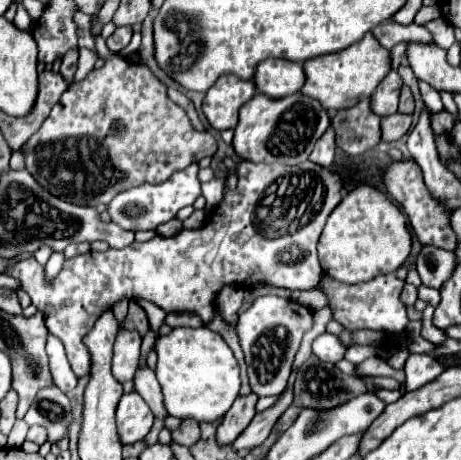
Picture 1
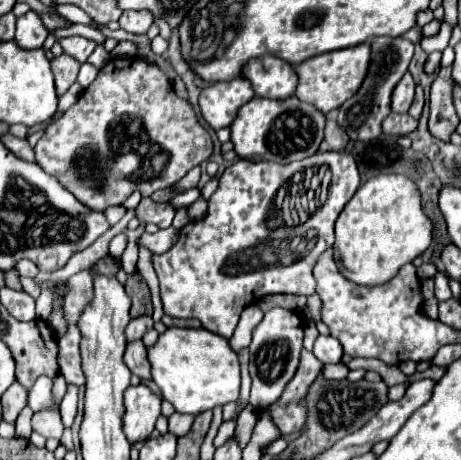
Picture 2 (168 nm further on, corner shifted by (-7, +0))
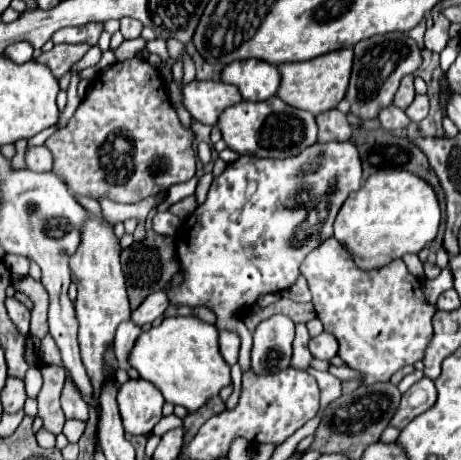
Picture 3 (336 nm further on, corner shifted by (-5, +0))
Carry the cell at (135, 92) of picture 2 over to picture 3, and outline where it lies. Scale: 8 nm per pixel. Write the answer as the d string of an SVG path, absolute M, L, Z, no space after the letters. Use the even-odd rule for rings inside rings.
M130 58L110 66L110 70L102 72L94 84L96 86L78 106L68 126L56 130L46 140L46 146L54 154L54 174L58 174L72 192L90 198L106 196L114 202L134 204L168 190L172 184L186 182L196 174L196 150L192 148L194 134L180 124L180 118L166 94L164 80L156 68L146 60Z

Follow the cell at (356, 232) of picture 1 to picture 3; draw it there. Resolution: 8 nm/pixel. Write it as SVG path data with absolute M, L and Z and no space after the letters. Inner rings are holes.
M402 168L378 169L342 204L334 222L334 236L356 260L370 260L370 268L380 268L404 254L418 254L436 238L438 226L440 204L426 180Z

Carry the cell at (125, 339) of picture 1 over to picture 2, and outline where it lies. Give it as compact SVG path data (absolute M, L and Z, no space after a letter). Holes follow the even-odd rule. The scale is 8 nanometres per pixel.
M140 316L140 318L134 318L130 320L130 324L126 326L126 342L130 344L132 340L142 340L142 336L152 330L154 322L150 316Z

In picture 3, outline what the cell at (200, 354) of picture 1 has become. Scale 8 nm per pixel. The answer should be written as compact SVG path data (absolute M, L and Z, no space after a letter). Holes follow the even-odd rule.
M172 316L166 318L160 326L152 326L150 330L144 330L138 336L138 342L134 344L134 348L130 350L128 362L132 368L138 370L140 378L150 380L164 396L166 402L170 404L178 404L188 408L188 412L198 410L202 404L208 402L210 396L216 396L224 386L228 386L230 380L230 366L224 362L224 358L220 356L218 350L218 330L194 316Z

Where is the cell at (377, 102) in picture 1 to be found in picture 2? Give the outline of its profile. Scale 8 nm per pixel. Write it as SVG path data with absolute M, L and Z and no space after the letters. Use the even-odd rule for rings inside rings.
M406 72L392 92L392 112L400 112L400 114L408 112L414 98L414 86L416 86L414 78Z

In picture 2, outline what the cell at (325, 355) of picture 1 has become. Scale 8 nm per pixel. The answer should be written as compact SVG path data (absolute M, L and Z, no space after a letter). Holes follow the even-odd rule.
M318 336L312 352L322 364L338 364L342 360L342 346L334 336Z

